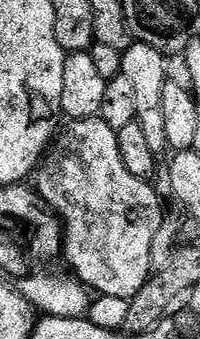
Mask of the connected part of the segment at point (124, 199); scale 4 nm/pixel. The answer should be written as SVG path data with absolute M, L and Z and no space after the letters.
M100 117L79 119L68 126L54 138L45 152L35 172L35 190L63 224L63 255L73 265L72 274L98 296L132 301L151 274L149 252L142 244L141 247L137 244L137 215L141 219L156 220L162 214L163 200L146 180L127 173L127 165L123 165L119 153L117 133L107 125L107 121Z

